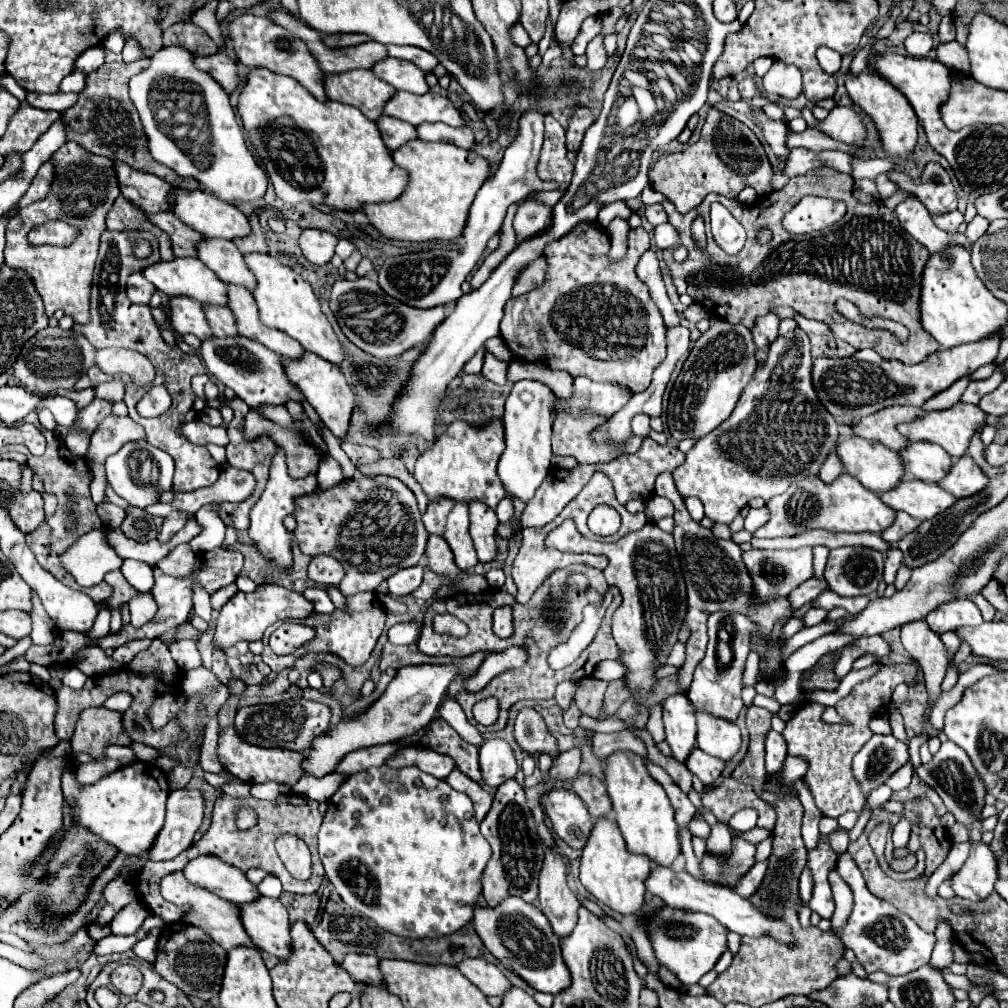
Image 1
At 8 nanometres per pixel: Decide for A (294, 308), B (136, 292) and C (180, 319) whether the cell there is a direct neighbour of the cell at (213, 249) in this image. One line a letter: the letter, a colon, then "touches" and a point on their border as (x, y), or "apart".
A: touches (252, 272)
B: apart
C: apart

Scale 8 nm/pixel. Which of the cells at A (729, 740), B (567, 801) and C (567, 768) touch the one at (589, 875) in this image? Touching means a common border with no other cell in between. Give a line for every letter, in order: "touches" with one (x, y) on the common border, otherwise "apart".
A: apart
B: touches (589, 835)
C: apart

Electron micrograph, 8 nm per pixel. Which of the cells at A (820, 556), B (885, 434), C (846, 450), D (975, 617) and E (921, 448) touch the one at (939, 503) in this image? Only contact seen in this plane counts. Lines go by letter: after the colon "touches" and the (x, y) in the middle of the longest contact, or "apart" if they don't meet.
A: apart
B: apart
C: touches (892, 487)
D: apart
E: touches (921, 479)

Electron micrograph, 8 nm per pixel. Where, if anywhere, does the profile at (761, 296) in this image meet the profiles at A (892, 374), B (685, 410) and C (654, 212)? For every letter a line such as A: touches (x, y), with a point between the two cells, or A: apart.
A: touches (922, 361)
B: touches (730, 321)
C: touches (665, 211)

